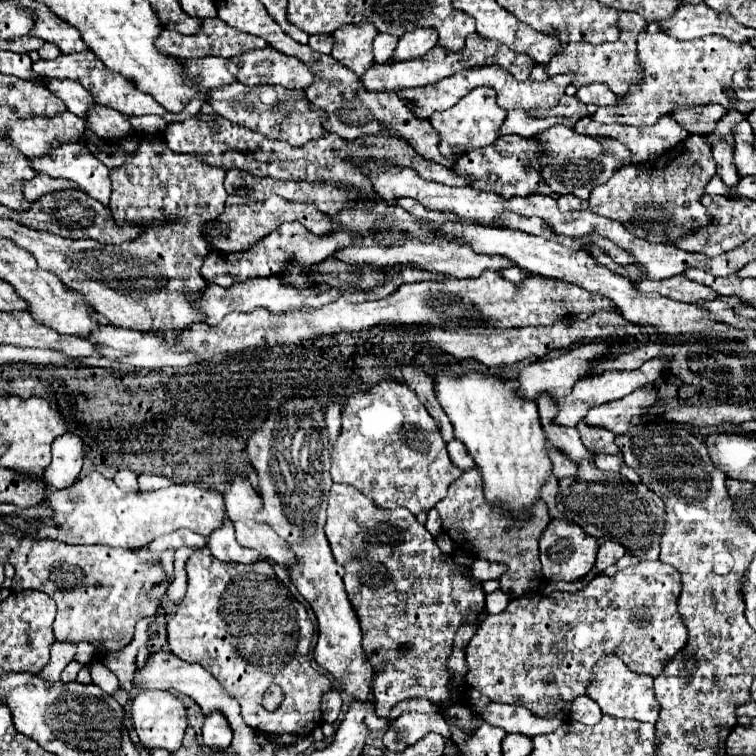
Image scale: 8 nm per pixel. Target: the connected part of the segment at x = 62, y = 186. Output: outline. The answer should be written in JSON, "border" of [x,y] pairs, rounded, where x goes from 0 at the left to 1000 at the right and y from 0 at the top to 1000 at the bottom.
{"border":[[[48,230],[42,238],[32,241],[32,259],[45,267],[48,262],[56,262],[58,257],[74,254],[74,251],[106,251],[103,246],[95,246],[95,241],[85,241],[85,238],[69,238],[58,230]]]}

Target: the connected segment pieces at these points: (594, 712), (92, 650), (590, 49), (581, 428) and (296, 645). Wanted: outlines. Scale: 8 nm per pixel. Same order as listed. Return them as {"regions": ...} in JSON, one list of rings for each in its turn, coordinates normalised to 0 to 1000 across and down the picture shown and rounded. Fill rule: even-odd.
{"regions":[[[[767,921],[757,931],[757,950],[770,952],[772,958],[791,958],[796,950],[796,939],[780,921]]],[[[106,849],[103,852],[103,862],[101,862],[101,873],[108,878],[116,878],[127,870],[127,854],[122,854],[119,849]]],[[[820,16],[820,50],[812,58],[796,58],[796,61],[783,61],[783,58],[751,58],[743,71],[735,71],[728,85],[725,85],[725,101],[735,98],[759,98],[759,114],[767,116],[780,108],[799,108],[807,114],[807,119],[817,127],[828,127],[833,122],[836,111],[844,111],[849,103],[849,87],[844,82],[844,69],[841,69],[841,50],[847,40],[854,40],[857,29],[847,24],[841,16]]],[[[772,556],[765,558],[765,574],[772,585],[772,590],[778,590],[778,595],[783,595],[786,601],[817,601],[817,590],[812,585],[815,574],[799,569],[799,566],[786,566],[778,563]]],[[[275,725],[259,728],[246,743],[249,783],[238,796],[233,812],[222,820],[222,852],[225,860],[243,876],[265,878],[275,886],[294,907],[307,918],[320,939],[320,950],[328,960],[347,968],[384,968],[392,974],[410,971],[418,958],[426,955],[423,929],[426,921],[439,910],[437,899],[421,892],[410,881],[410,847],[415,828],[407,820],[405,804],[381,783],[381,778],[365,765],[360,746],[352,741],[336,746],[291,743],[278,733]],[[357,905],[376,910],[376,931],[354,942],[347,934],[347,921]]]]}

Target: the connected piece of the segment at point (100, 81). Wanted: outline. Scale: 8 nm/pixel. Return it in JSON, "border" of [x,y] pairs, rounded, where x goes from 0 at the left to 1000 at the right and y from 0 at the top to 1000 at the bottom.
{"border":[[[119,66],[106,69],[106,71],[79,71],[74,79],[50,79],[50,82],[45,82],[45,95],[53,98],[53,101],[61,101],[61,103],[93,103],[93,106],[101,106],[122,124],[122,130],[127,130],[127,138],[143,140],[143,143],[156,146],[156,148],[161,148],[167,153],[204,151],[204,153],[214,153],[220,161],[238,161],[243,156],[257,153],[270,138],[270,130],[259,127],[259,130],[254,130],[254,135],[249,135],[249,140],[238,151],[222,151],[222,148],[214,146],[214,140],[198,124],[190,124],[190,122],[180,119],[180,111],[175,106],[164,103],[161,98],[153,98],[153,95],[143,93],[138,87],[138,82],[132,82],[132,77],[127,77],[127,71],[119,69]]]}

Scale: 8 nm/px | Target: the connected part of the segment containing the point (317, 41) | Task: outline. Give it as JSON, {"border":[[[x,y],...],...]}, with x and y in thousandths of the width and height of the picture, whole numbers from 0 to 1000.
{"border":[[[418,45],[418,48],[410,48],[410,56],[407,61],[423,71],[437,71],[439,69],[439,48],[437,45]]]}

